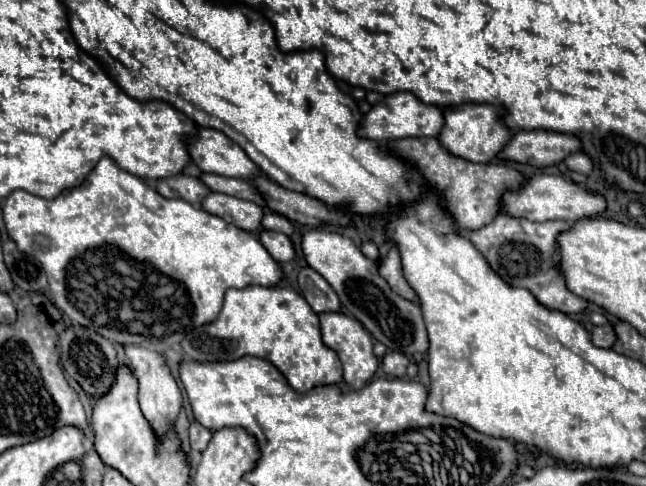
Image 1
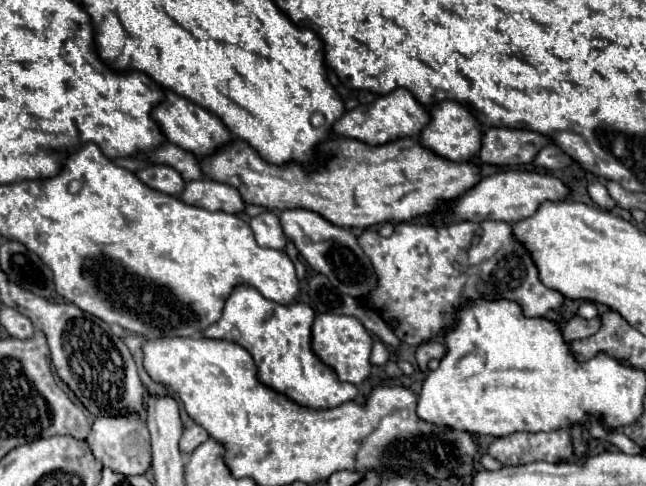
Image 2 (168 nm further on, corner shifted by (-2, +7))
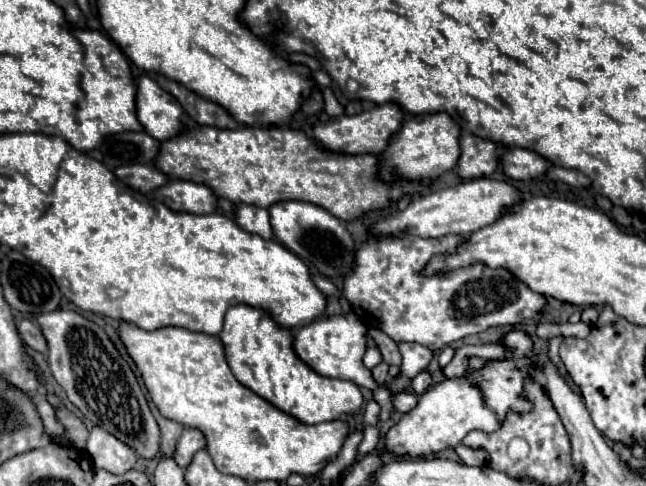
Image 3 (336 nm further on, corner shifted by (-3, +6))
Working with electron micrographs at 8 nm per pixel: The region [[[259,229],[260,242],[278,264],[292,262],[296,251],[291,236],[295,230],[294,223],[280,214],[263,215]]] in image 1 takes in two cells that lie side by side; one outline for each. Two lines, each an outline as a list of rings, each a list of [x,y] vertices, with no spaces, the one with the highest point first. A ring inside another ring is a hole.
[[[266,214],[263,215],[262,221],[260,221],[260,226],[263,229],[268,229],[269,231],[276,231],[278,233],[284,233],[289,238],[291,238],[295,228],[294,223],[290,219],[286,219],[280,214]]]
[[[260,228],[259,232],[260,242],[278,264],[296,259],[295,247],[287,235],[263,228]]]

